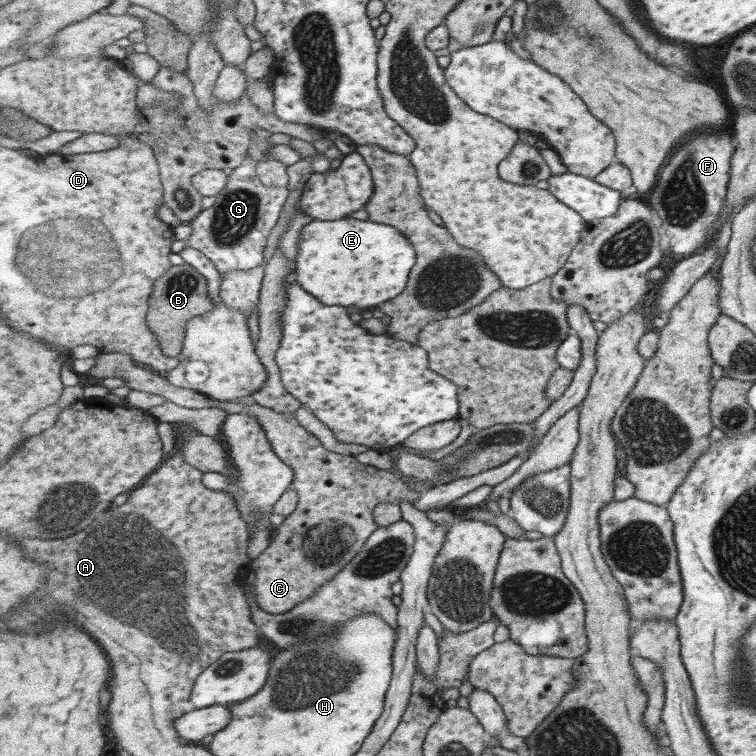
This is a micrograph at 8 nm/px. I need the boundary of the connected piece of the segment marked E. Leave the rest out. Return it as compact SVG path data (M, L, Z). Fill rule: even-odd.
M343 218L343 220L315 220L301 229L297 253L297 282L317 296L323 304L369 308L399 296L409 280L411 268L416 266L417 253L412 240L393 225L371 220Z

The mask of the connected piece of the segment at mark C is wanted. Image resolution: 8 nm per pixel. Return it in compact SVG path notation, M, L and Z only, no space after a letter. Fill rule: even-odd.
M236 400L233 401L233 414L253 416L267 433L267 438L273 444L273 450L295 471L292 488L296 490L300 499L298 507L275 529L271 546L259 558L252 560L250 565L255 574L256 592L261 608L271 615L285 614L297 607L299 603L309 599L311 595L315 595L314 592L323 583L333 579L359 554L368 542L368 538L380 527L374 516L377 505L385 502L398 503L402 500L415 504L422 493L413 491L391 471L361 464L353 455L327 450L317 436L307 432L305 426L301 426L295 412L275 411L256 403L243 405Z

